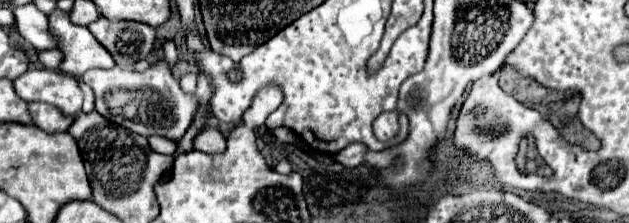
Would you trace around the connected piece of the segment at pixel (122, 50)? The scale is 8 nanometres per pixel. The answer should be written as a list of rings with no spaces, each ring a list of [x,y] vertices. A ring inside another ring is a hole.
[[[102,16],[88,28],[96,40],[112,54],[120,68],[130,68],[138,60],[146,58],[156,42],[154,28],[140,22],[112,22]]]

